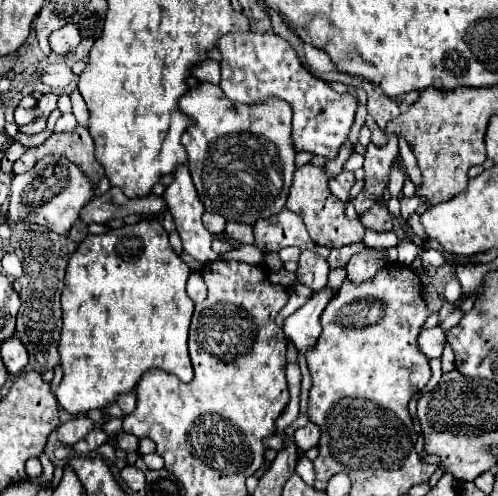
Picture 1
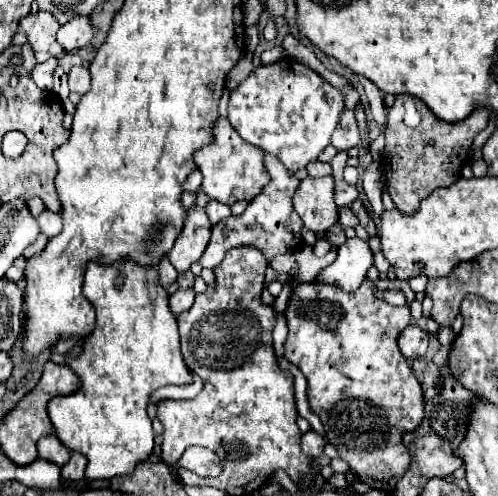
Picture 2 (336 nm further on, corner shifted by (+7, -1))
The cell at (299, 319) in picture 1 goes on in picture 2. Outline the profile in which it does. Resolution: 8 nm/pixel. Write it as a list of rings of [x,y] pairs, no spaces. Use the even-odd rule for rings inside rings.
[[[350,238],[338,248],[336,260],[318,274],[316,282],[334,284],[344,288],[346,292],[354,292],[366,278],[370,266],[374,266],[374,254],[368,242]]]

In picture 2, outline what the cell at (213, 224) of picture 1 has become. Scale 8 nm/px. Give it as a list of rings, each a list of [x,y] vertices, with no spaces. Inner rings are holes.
[[[212,200],[212,202],[206,206],[206,214],[208,214],[210,222],[216,224],[216,222],[220,222],[222,218],[228,218],[232,212],[230,212],[230,206],[224,206],[222,202]]]

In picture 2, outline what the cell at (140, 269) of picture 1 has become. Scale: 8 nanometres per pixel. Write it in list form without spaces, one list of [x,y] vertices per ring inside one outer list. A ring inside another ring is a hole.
[[[88,262],[86,278],[82,286],[84,296],[94,304],[96,326],[82,342],[82,354],[76,360],[66,360],[78,374],[82,386],[72,396],[52,398],[48,414],[54,424],[58,440],[70,450],[86,456],[88,480],[110,480],[120,474],[132,474],[134,466],[148,460],[154,450],[152,422],[146,414],[150,394],[162,386],[184,386],[192,382],[192,374],[186,368],[178,342],[178,324],[168,308],[168,294],[160,286],[158,268],[138,266],[136,262],[116,262],[112,266]]]

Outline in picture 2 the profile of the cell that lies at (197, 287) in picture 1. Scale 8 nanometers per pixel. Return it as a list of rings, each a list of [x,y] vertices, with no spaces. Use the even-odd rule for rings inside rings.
[[[190,288],[190,290],[178,290],[178,292],[174,292],[172,296],[170,296],[170,300],[168,300],[168,304],[170,304],[170,312],[174,314],[174,316],[178,316],[178,314],[182,314],[184,310],[188,310],[190,306],[192,306],[192,302],[194,302],[194,290]]]

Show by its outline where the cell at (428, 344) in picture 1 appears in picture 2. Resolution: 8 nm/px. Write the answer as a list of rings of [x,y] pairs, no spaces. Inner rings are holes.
[[[416,324],[406,326],[406,328],[400,332],[398,348],[400,348],[402,356],[408,358],[408,360],[420,358],[420,356],[426,352],[426,348],[428,348],[428,332],[422,330],[422,328],[416,326]]]

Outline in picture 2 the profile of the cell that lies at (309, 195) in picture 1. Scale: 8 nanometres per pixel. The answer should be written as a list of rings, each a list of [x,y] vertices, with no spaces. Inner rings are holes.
[[[304,178],[294,194],[294,210],[302,218],[304,228],[314,234],[326,232],[336,220],[336,204],[334,204],[334,178]]]

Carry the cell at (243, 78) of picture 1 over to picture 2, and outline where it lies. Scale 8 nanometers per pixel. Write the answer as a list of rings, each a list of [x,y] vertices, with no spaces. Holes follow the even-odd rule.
[[[284,58],[276,64],[254,68],[252,74],[230,94],[228,120],[246,142],[278,156],[290,172],[296,172],[300,168],[306,168],[306,164],[314,162],[318,154],[330,144],[330,136],[340,122],[342,108],[344,98],[334,86],[324,82],[314,70],[296,62],[294,58]]]

